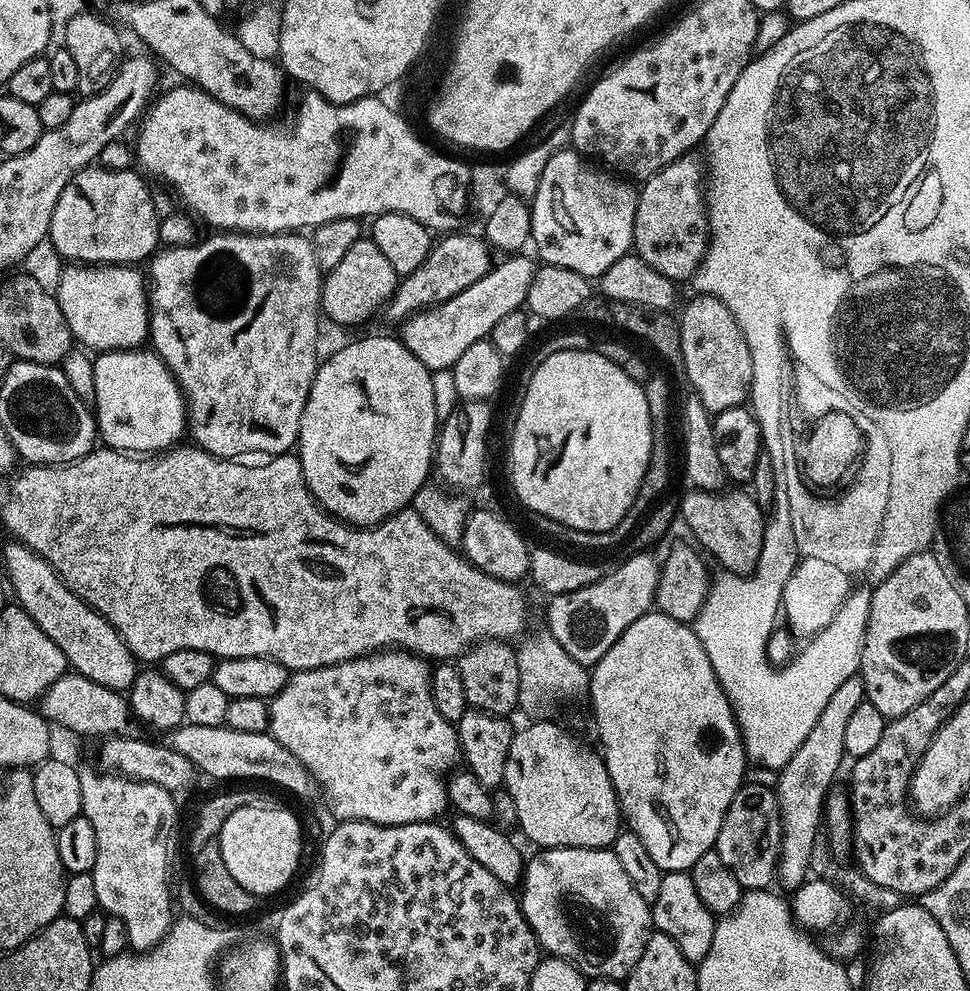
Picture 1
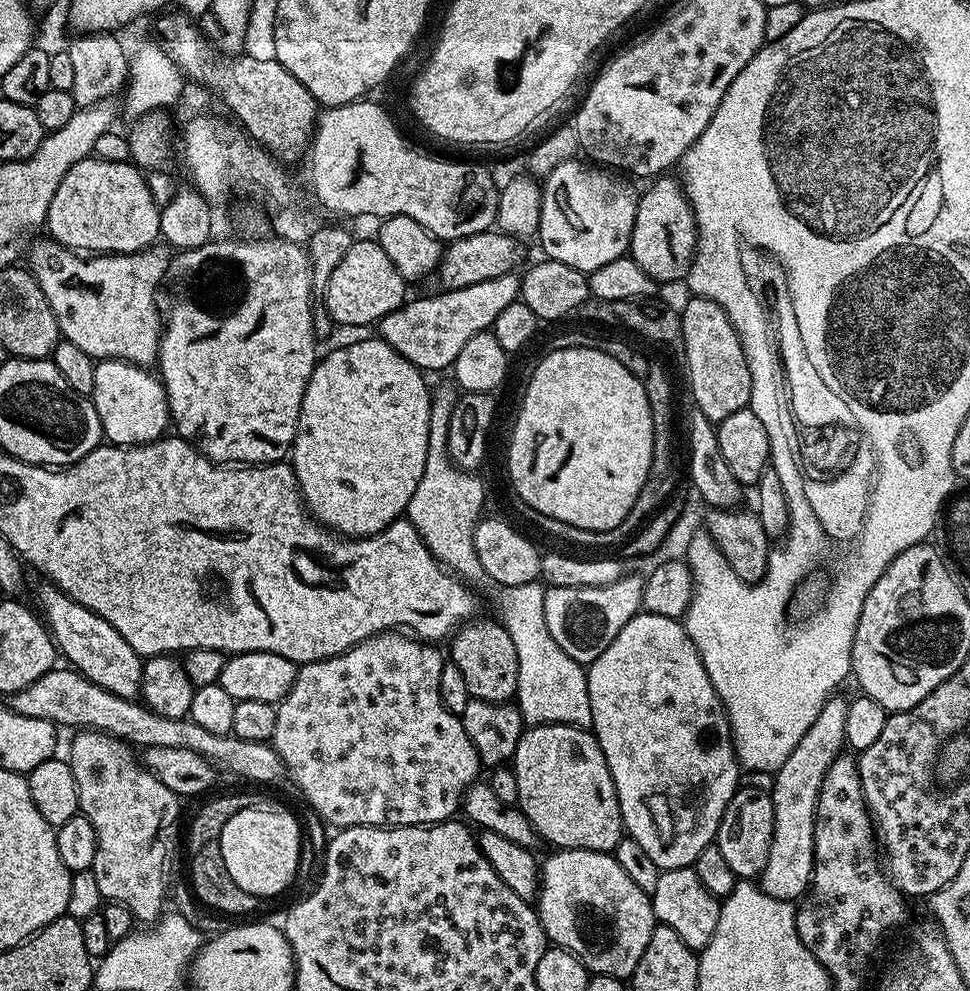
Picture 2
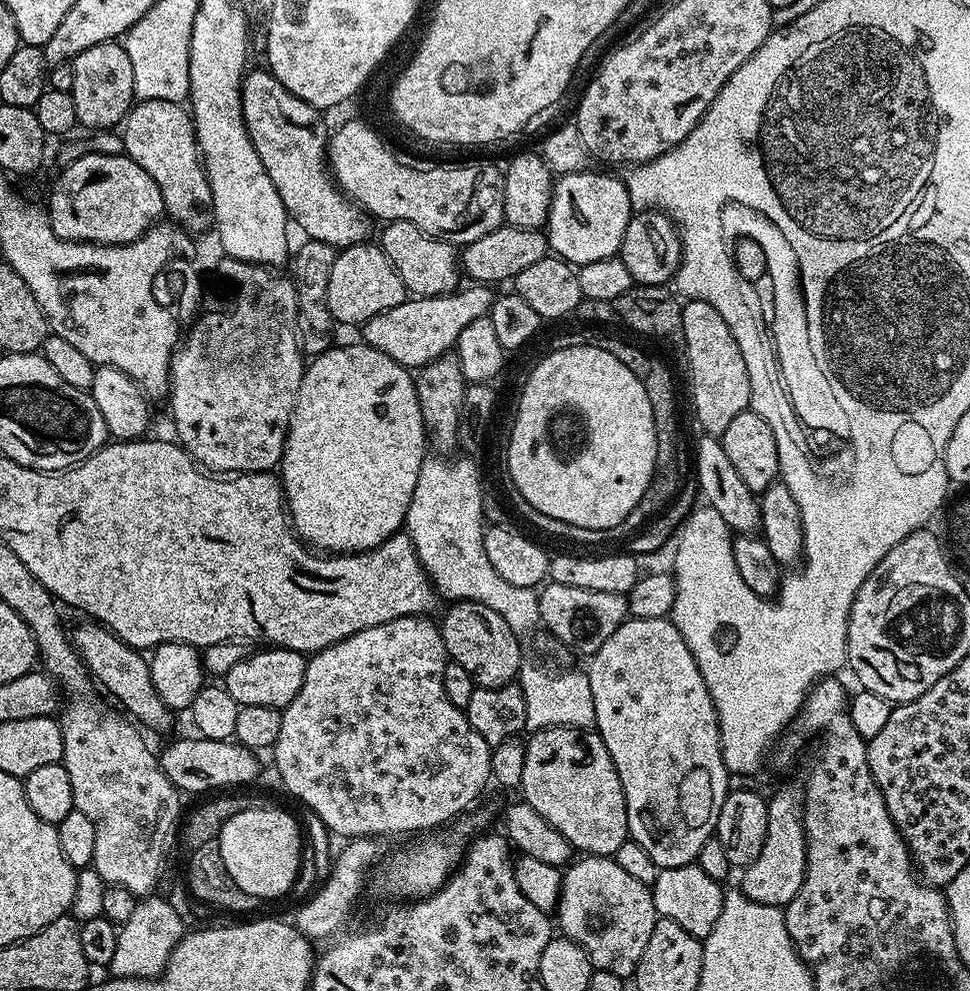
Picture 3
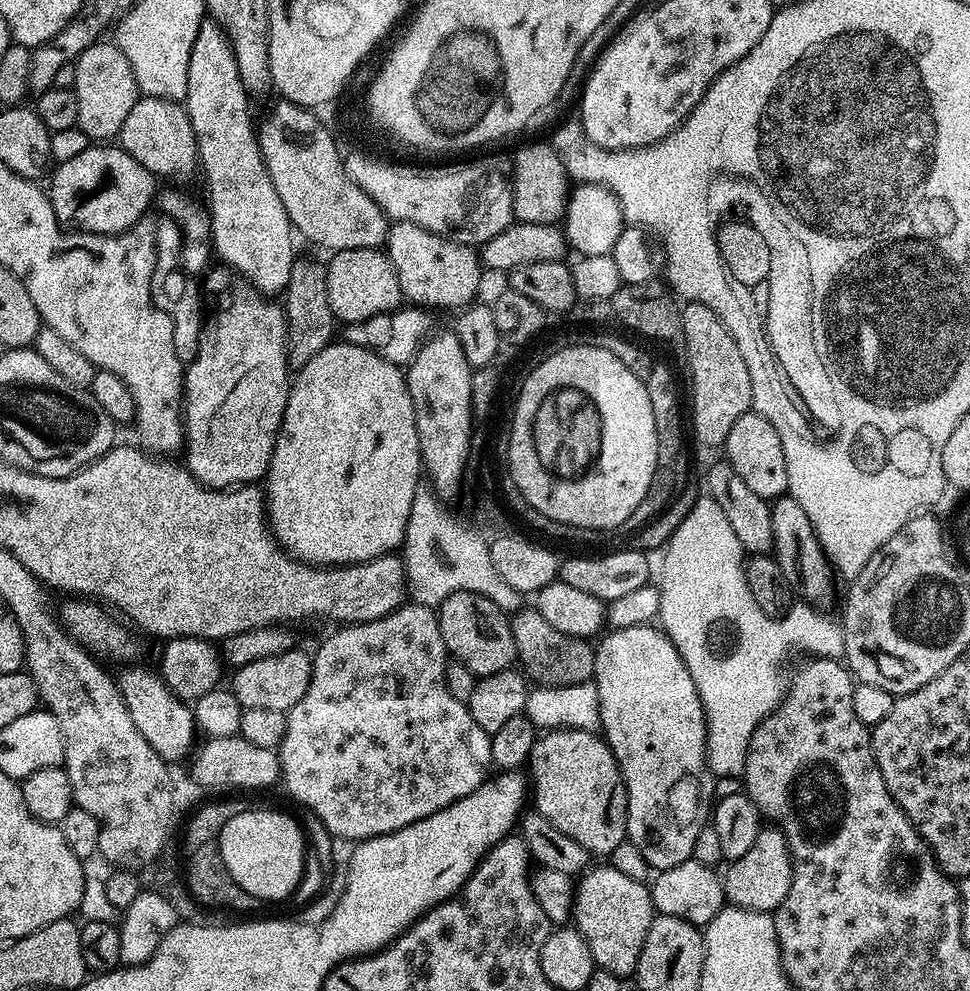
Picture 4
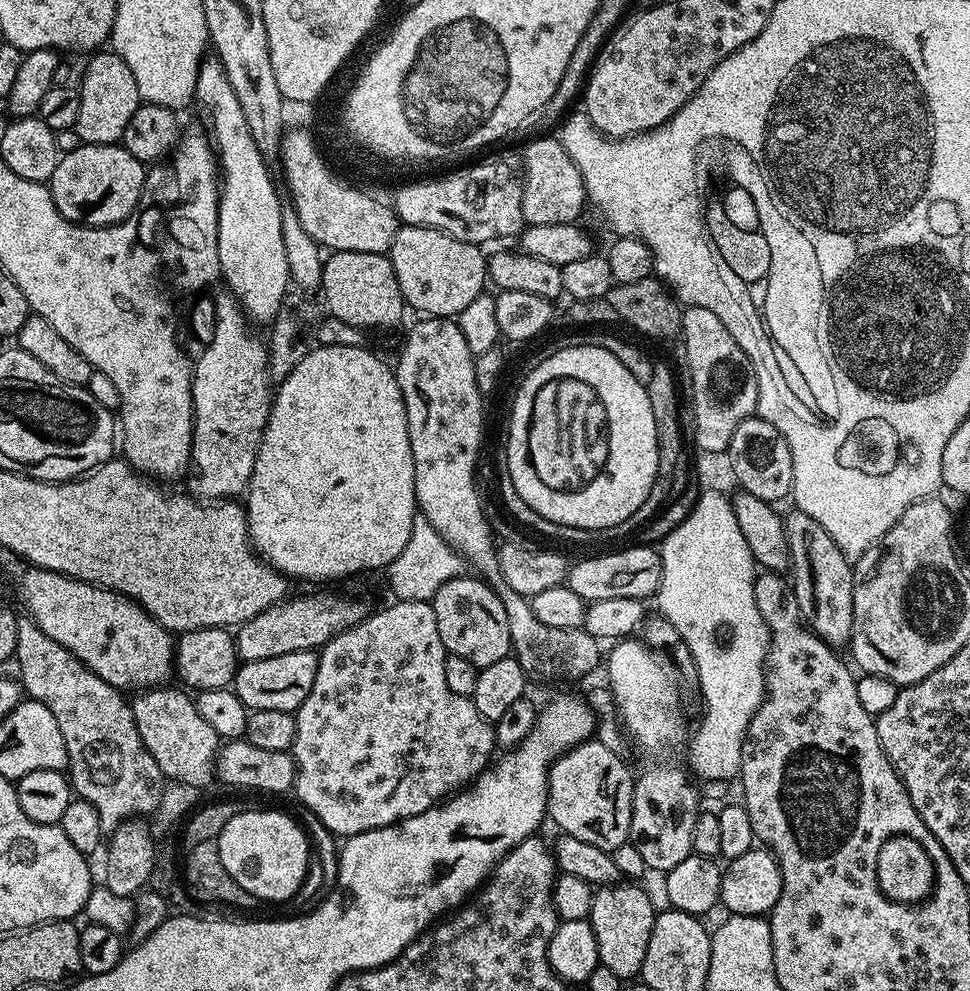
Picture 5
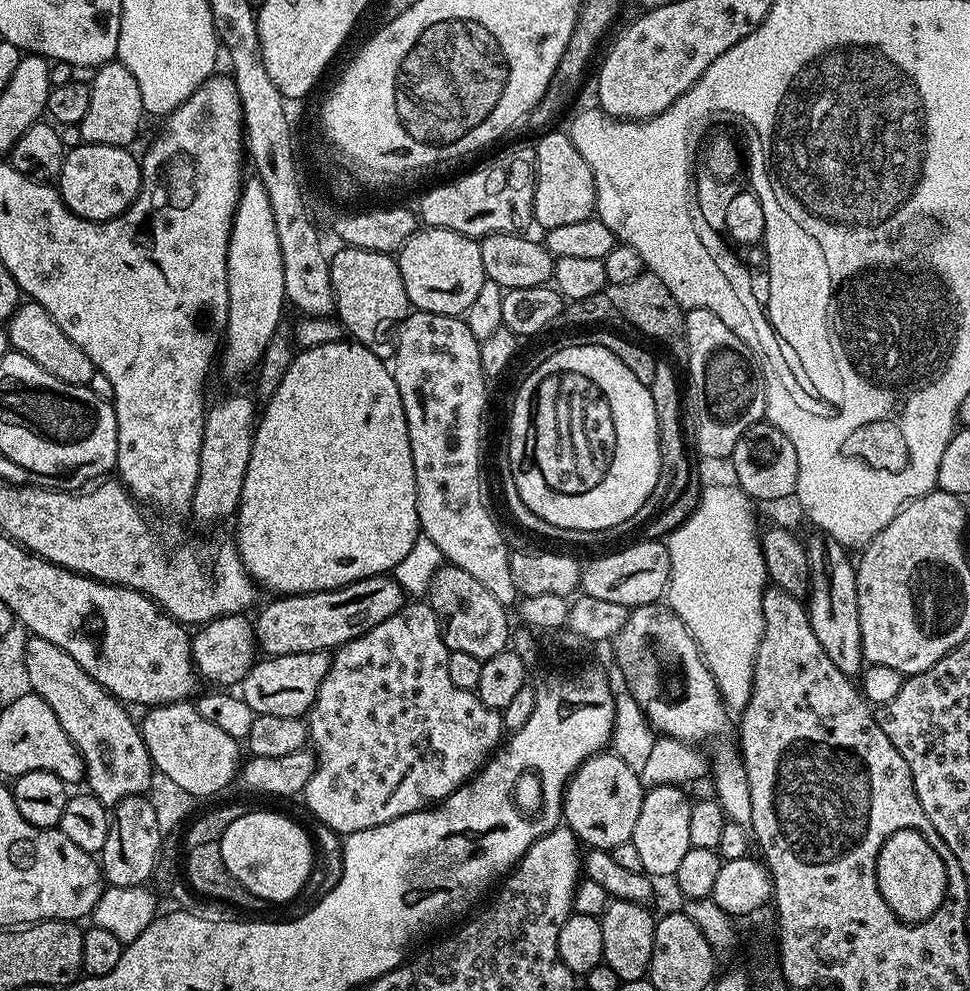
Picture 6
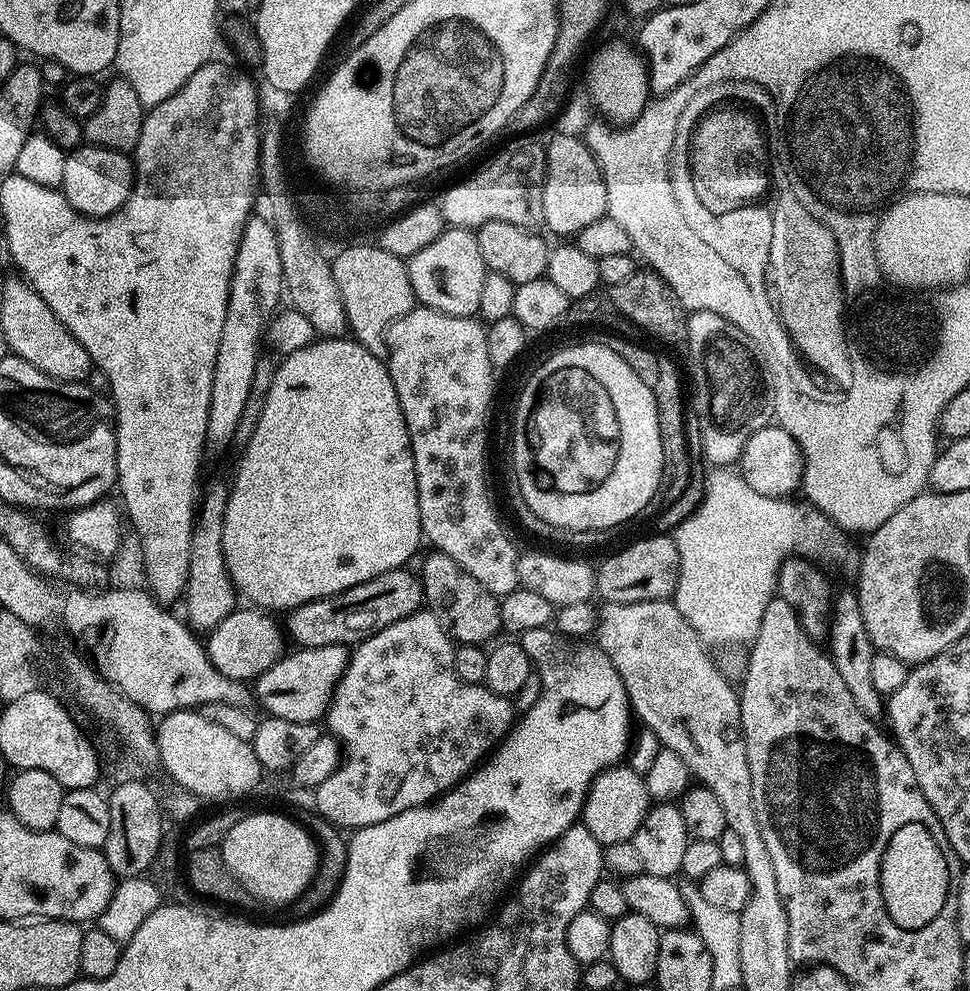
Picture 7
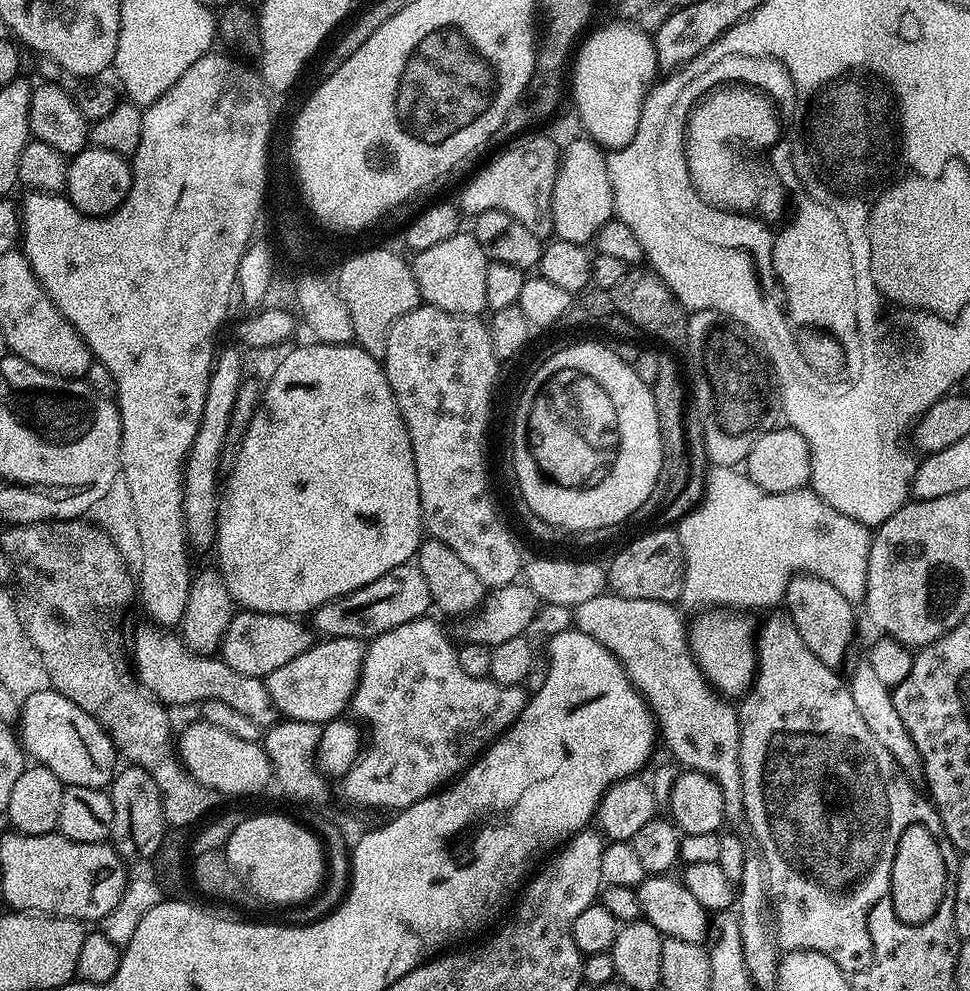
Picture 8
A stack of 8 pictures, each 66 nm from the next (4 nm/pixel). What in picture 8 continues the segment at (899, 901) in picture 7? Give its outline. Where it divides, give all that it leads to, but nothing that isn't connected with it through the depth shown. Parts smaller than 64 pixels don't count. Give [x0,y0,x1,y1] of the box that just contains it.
[891,824,948,924]

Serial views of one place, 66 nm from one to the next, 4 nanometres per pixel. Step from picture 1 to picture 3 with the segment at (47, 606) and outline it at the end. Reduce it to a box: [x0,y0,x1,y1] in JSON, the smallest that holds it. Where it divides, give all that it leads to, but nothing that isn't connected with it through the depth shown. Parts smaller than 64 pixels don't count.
[70,622,174,732]

